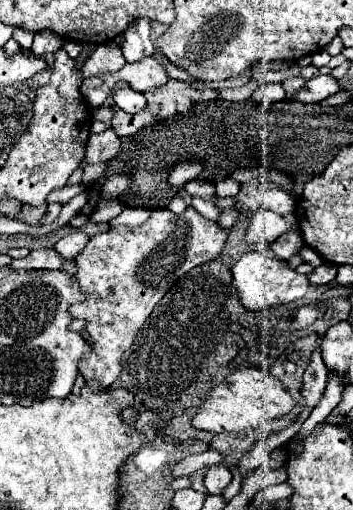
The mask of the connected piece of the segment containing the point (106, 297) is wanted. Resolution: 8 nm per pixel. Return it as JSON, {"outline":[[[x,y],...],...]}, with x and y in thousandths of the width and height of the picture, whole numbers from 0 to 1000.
{"outline":[[[530,406],[513,422],[479,410],[433,410],[422,429],[388,445],[320,445],[303,457],[258,465],[246,484],[212,508],[218,551],[235,575],[269,575],[235,594],[201,598],[195,614],[246,629],[246,653],[263,665],[258,700],[229,708],[229,735],[258,751],[275,747],[292,763],[309,759],[343,731],[343,700],[382,665],[382,653],[416,629],[422,614],[479,571],[496,543],[535,527],[609,508],[637,473],[649,449],[620,445],[615,433],[581,429],[547,406]]]}

